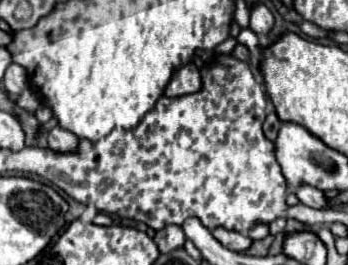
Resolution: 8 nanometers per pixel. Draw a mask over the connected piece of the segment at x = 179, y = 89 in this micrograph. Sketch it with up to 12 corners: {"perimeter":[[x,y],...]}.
{"perimeter":[[187,63],[165,87],[167,97],[195,93],[201,87],[199,69]]}

